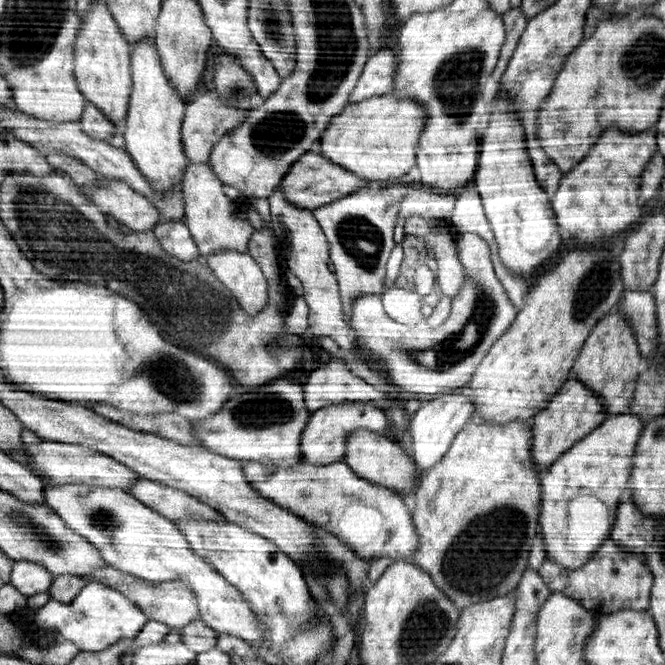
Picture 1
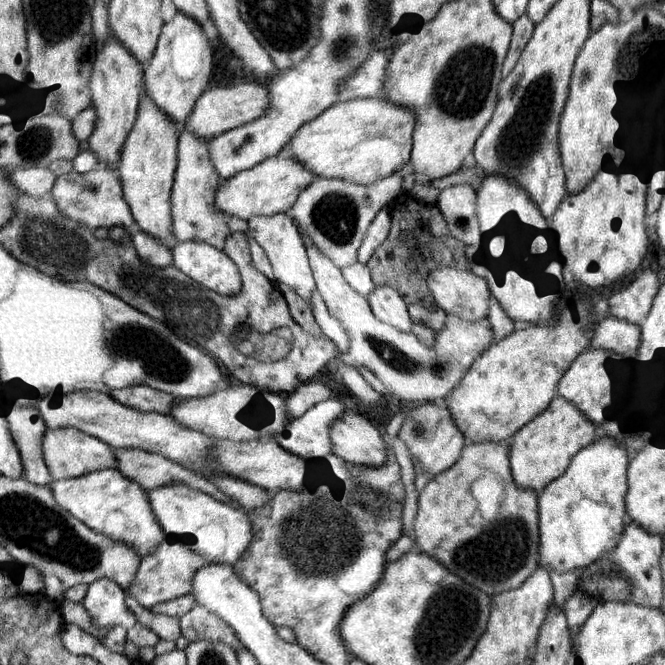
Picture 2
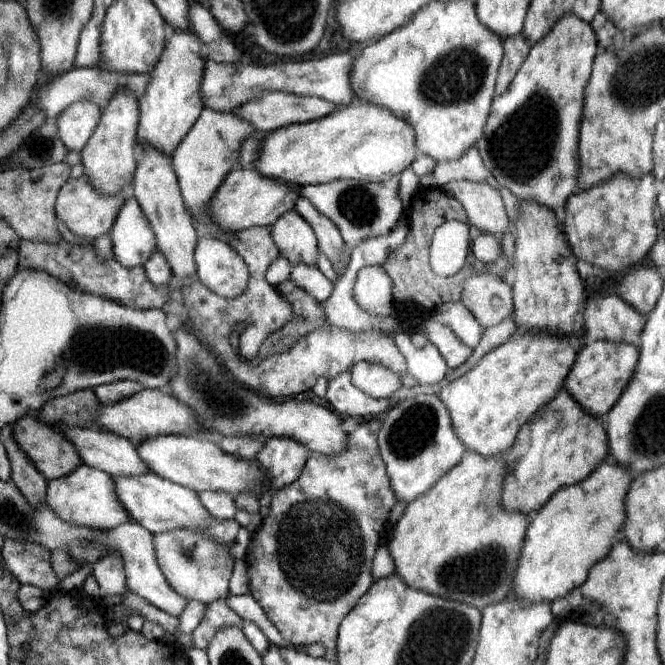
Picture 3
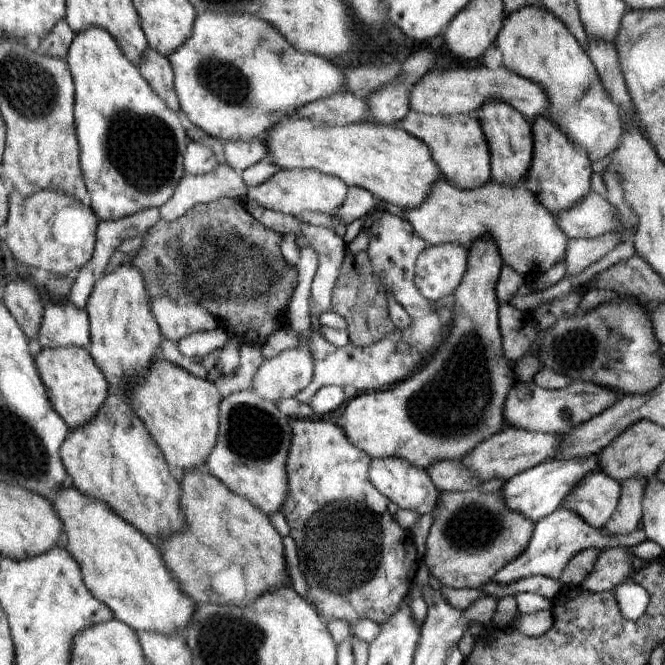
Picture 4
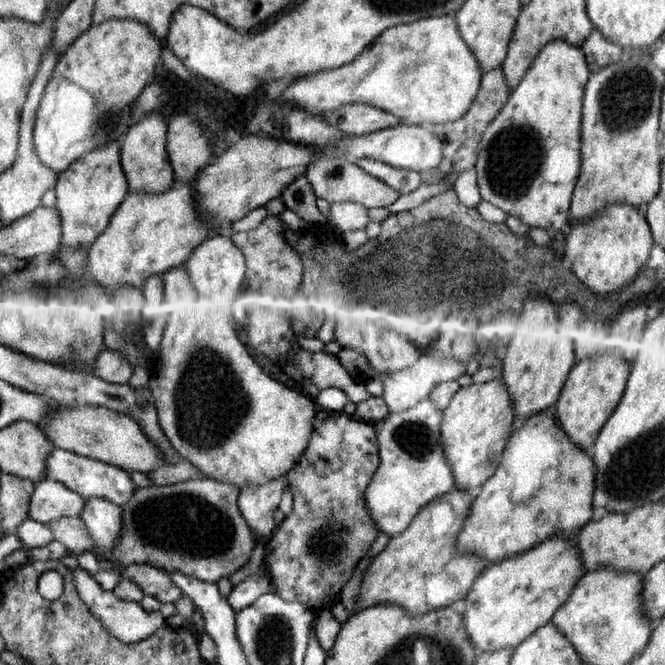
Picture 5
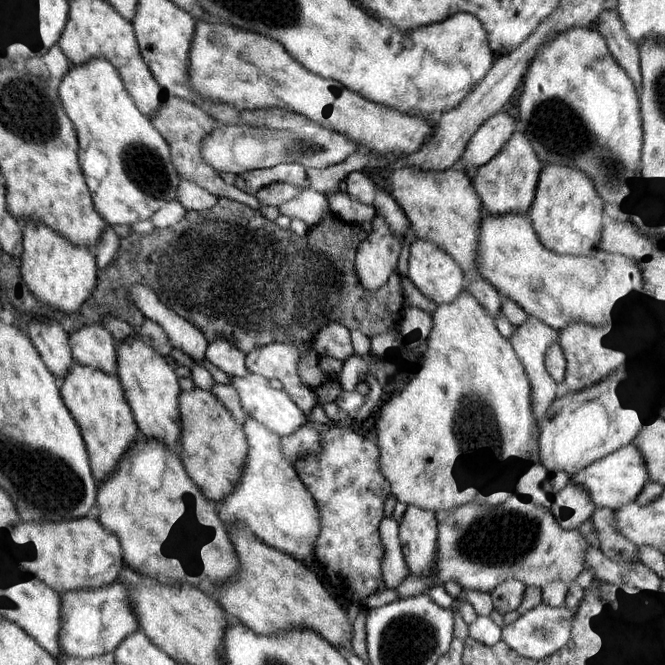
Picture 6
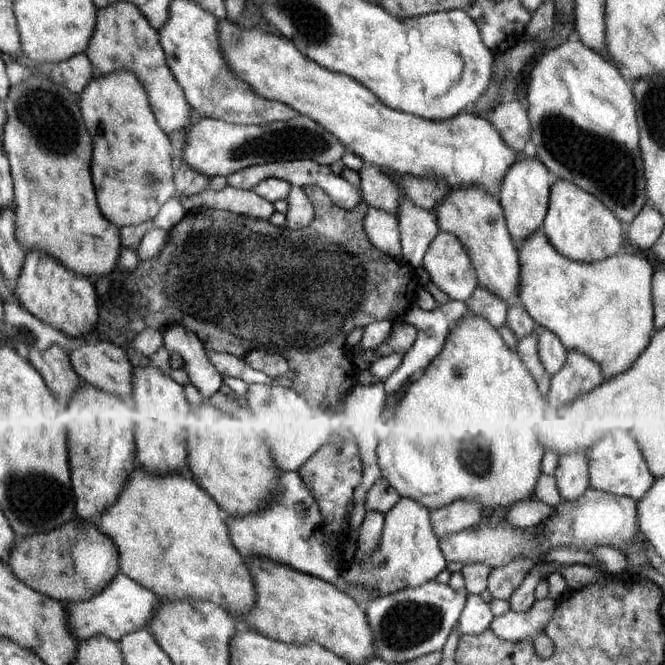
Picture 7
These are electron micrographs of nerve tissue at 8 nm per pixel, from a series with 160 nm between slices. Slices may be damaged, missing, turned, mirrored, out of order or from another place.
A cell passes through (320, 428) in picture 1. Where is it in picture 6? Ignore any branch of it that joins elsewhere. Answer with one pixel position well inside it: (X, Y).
(417, 530)

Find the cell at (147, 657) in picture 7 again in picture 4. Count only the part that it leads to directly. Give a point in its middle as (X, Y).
(107, 660)

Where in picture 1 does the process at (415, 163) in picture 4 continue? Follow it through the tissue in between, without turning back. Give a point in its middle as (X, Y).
(378, 139)

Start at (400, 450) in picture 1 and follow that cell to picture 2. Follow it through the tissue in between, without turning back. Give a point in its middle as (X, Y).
(357, 442)

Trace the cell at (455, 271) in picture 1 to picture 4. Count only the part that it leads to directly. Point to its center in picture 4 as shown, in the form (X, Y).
(174, 322)

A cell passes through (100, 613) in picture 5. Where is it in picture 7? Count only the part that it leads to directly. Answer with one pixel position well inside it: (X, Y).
(513, 627)

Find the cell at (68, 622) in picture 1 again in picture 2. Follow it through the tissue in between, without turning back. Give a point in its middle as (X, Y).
(106, 601)

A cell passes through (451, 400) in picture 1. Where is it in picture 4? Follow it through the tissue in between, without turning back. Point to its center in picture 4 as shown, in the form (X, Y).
(248, 454)

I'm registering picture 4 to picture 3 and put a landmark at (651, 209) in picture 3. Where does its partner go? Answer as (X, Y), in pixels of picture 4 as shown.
(13, 209)

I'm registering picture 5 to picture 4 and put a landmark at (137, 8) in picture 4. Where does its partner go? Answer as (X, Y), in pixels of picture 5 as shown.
(521, 8)

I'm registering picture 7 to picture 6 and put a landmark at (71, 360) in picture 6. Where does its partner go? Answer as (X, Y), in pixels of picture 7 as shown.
(67, 365)

